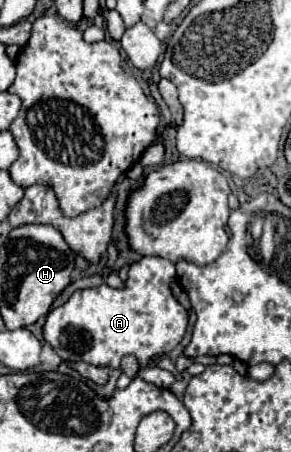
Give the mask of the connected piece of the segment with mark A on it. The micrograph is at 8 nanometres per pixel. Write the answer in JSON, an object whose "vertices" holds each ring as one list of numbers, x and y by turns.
{"vertices":[[155,255,143,257,141,261,131,265,125,289,113,289,107,283,103,283,93,289,75,291,65,305,53,309,47,315,43,337,63,361,85,361,91,365,107,365,111,369,117,369,125,355,135,355,141,367,147,367,147,363,153,357,169,353,185,335,187,311,175,301,175,297,169,291,169,283,173,279,175,279,175,265,169,259]]}

